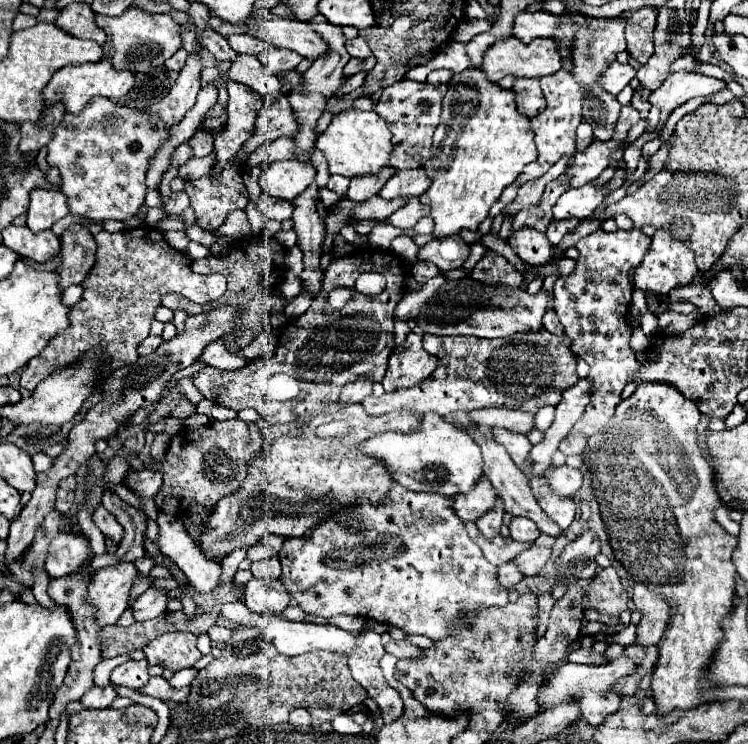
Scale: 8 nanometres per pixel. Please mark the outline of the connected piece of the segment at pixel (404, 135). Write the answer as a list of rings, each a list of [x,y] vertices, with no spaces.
[[[400,80],[392,86],[384,88],[376,112],[388,122],[388,128],[392,132],[394,152],[390,158],[390,166],[396,170],[408,170],[408,168],[420,168],[430,158],[430,146],[432,146],[432,134],[438,126],[440,112],[442,112],[442,94],[436,90],[436,86],[428,82],[416,82],[416,80]]]

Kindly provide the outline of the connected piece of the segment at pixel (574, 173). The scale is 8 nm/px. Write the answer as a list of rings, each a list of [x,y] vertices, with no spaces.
[[[596,140],[584,152],[578,152],[568,168],[568,174],[572,176],[568,188],[580,188],[580,186],[588,184],[590,180],[598,178],[602,174],[602,170],[608,168],[610,156],[622,148],[624,148],[624,142]]]

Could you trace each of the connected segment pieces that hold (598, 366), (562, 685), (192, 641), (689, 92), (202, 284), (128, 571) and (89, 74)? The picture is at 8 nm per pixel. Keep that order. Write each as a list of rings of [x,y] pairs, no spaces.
[[[638,228],[616,232],[596,230],[576,244],[580,250],[576,270],[570,276],[558,278],[554,282],[554,312],[560,318],[566,334],[572,338],[572,350],[590,364],[588,378],[592,380],[594,388],[592,400],[580,422],[576,422],[570,434],[560,442],[560,450],[564,454],[586,452],[588,438],[606,430],[614,418],[616,406],[622,402],[622,390],[630,374],[640,368],[636,354],[630,350],[632,326],[626,324],[634,288],[628,272],[630,268],[638,266],[638,256],[644,256],[648,246],[650,238]]]
[[[620,656],[612,662],[608,662],[606,666],[582,666],[582,664],[564,664],[562,668],[556,670],[556,674],[552,674],[546,682],[546,686],[540,688],[538,692],[538,704],[542,710],[548,710],[552,706],[558,706],[560,702],[566,702],[568,698],[578,698],[578,706],[580,706],[580,714],[590,722],[590,724],[600,724],[604,720],[604,714],[612,714],[620,708],[621,699],[616,699],[616,694],[612,694],[612,686],[618,682],[618,678],[622,676],[632,676],[638,670],[638,664],[628,658],[628,656]]]
[[[190,632],[164,634],[152,640],[144,648],[144,654],[152,666],[158,664],[174,672],[192,668],[202,658],[202,652],[196,648],[196,636]]]
[[[674,72],[666,82],[650,94],[650,102],[660,108],[660,122],[666,122],[670,112],[690,98],[696,96],[710,96],[726,88],[724,80],[704,76],[704,74],[694,74],[694,72]]]
[[[144,226],[144,228],[134,228],[134,230],[124,230],[124,232],[116,232],[110,234],[106,230],[100,230],[94,234],[94,242],[98,246],[96,250],[96,264],[92,268],[92,272],[88,274],[88,278],[82,282],[84,286],[84,294],[80,298],[78,304],[74,304],[70,308],[70,328],[64,330],[62,334],[58,334],[56,338],[52,338],[52,342],[48,342],[48,346],[36,356],[32,358],[32,362],[28,362],[28,366],[24,368],[22,376],[20,376],[20,386],[26,390],[34,390],[44,378],[48,378],[48,374],[56,368],[64,368],[72,362],[76,362],[86,350],[94,348],[94,346],[102,346],[110,358],[112,358],[112,370],[126,366],[130,362],[136,362],[138,358],[138,344],[150,334],[150,324],[154,320],[154,312],[160,306],[160,298],[166,292],[180,292],[182,296],[186,296],[188,300],[196,302],[196,304],[206,304],[212,302],[216,298],[220,298],[226,290],[226,278],[220,274],[208,274],[208,276],[200,276],[194,274],[190,270],[190,258],[188,254],[172,248],[162,232]]]
[[[132,562],[96,570],[88,586],[88,602],[96,606],[96,618],[102,626],[116,624],[124,610],[128,610],[130,592],[138,574],[140,572]]]
[[[106,58],[100,62],[86,62],[80,66],[64,66],[52,76],[52,82],[46,86],[44,96],[46,96],[46,106],[52,106],[56,102],[64,102],[66,110],[72,114],[78,114],[84,104],[90,102],[94,96],[106,96],[106,98],[120,98],[124,96],[130,88],[134,86],[134,72],[130,70],[116,70],[112,62]]]

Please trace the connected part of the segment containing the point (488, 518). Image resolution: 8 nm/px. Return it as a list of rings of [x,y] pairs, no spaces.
[[[498,498],[496,506],[494,506],[488,514],[484,514],[484,516],[480,516],[480,518],[476,520],[476,526],[480,528],[480,532],[482,532],[486,538],[492,538],[492,536],[496,536],[496,534],[500,532],[502,516],[504,516],[504,504],[502,504],[502,498]]]

